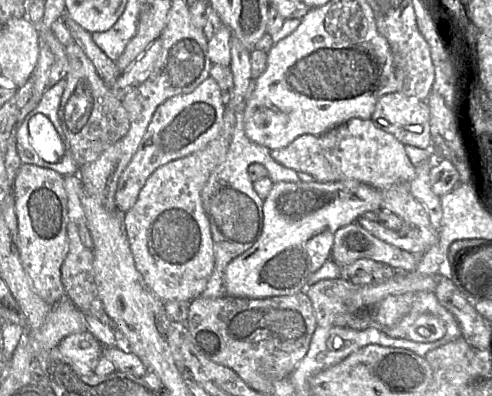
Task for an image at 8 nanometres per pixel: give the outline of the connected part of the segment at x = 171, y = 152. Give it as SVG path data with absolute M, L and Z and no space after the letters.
M208 77L190 93L167 99L156 109L131 161L119 177L115 205L125 214L135 204L147 178L160 166L203 149L222 128L225 105L217 82Z

